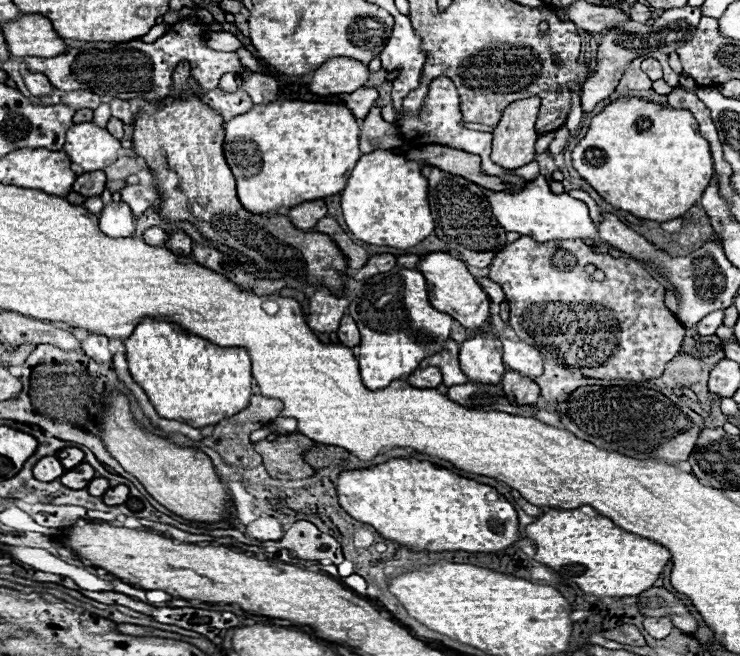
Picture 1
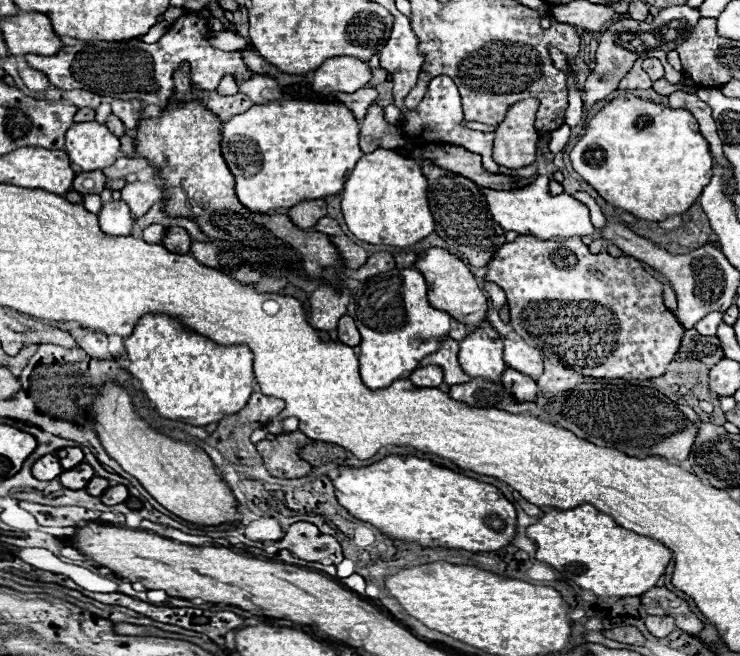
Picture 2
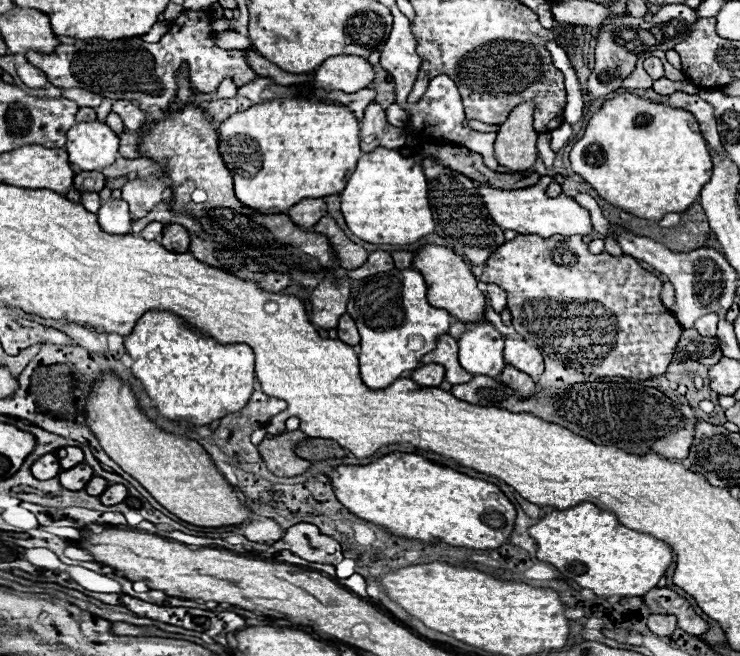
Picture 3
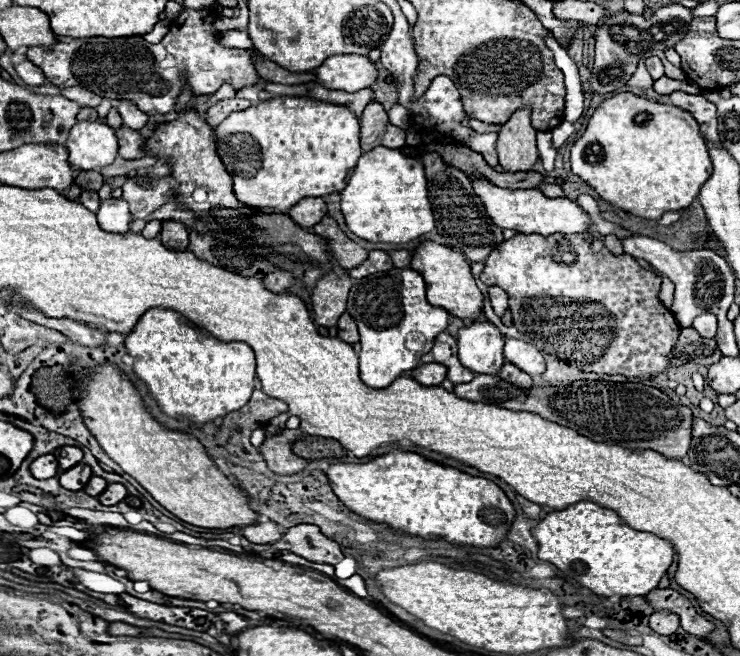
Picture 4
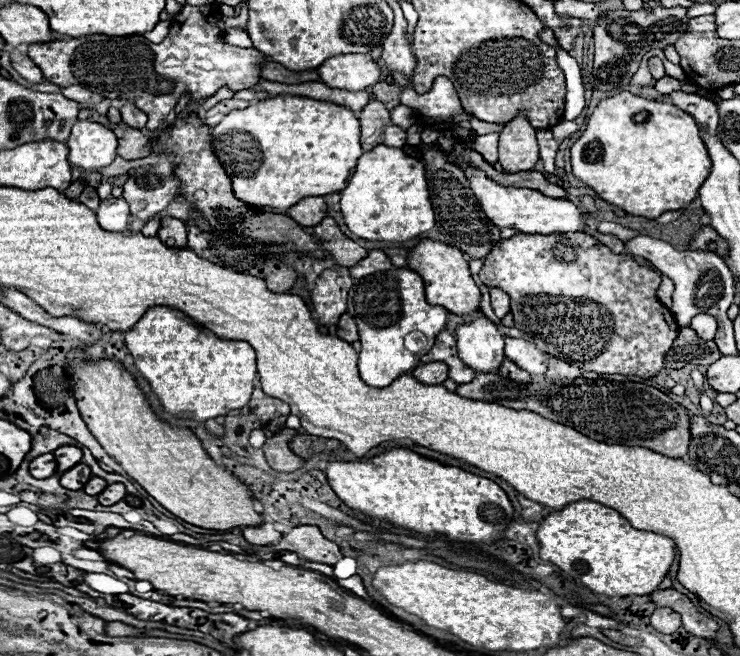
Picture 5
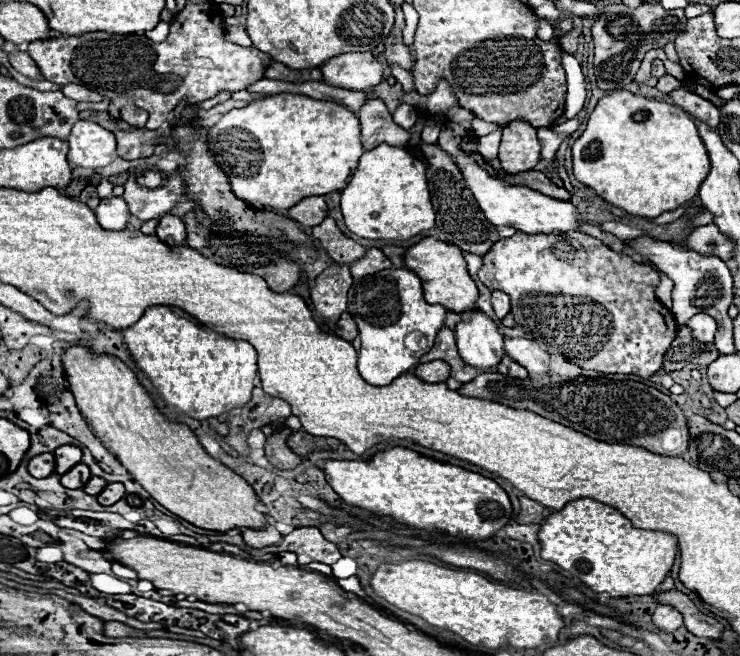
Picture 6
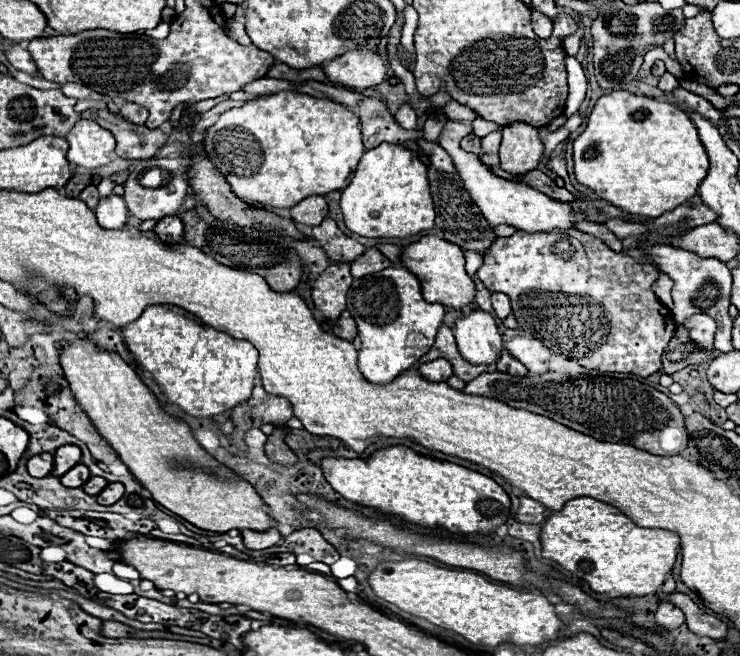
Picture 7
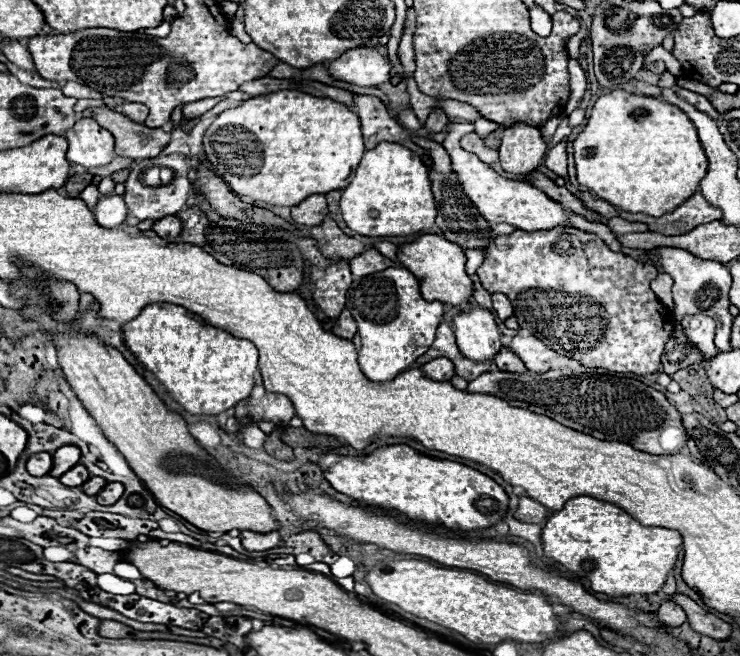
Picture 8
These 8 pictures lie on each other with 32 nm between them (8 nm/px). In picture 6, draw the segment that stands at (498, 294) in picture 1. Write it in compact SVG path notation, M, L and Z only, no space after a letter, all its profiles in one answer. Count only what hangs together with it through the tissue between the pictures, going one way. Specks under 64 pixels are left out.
M492 292L492 306L498 318L504 318L506 314L510 314L510 298L504 292Z

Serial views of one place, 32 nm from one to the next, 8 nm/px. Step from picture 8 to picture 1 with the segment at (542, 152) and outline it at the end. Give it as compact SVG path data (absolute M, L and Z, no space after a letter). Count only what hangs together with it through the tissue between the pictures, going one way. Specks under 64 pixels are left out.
M524 98L510 104L504 114L502 122L494 128L492 140L492 160L508 170L520 168L530 164L536 158L534 144L538 140L538 132L534 122L538 118L540 98Z

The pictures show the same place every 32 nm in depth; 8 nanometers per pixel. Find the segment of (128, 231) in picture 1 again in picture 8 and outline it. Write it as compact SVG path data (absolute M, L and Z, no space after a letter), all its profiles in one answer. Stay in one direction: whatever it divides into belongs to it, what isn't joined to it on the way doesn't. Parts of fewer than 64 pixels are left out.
M106 194L100 196L96 208L94 208L94 216L98 220L100 226L104 228L118 228L124 224L126 216L128 216L128 208L124 204L124 198L118 194Z

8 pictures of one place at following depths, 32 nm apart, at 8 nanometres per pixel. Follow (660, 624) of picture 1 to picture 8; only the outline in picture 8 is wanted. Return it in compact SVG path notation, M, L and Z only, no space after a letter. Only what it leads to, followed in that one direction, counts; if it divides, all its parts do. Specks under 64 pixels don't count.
M670 600L670 602L666 602L666 604L660 606L660 610L658 610L658 622L662 622L664 626L674 628L674 626L680 626L680 624L686 622L686 614L684 614L684 610L676 602Z

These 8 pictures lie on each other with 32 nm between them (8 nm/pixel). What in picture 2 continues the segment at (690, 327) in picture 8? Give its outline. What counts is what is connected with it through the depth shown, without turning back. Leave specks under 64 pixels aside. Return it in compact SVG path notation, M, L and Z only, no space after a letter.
M710 312L706 314L702 320L696 322L696 330L704 336L716 336L716 326L722 322L722 314L720 312Z

